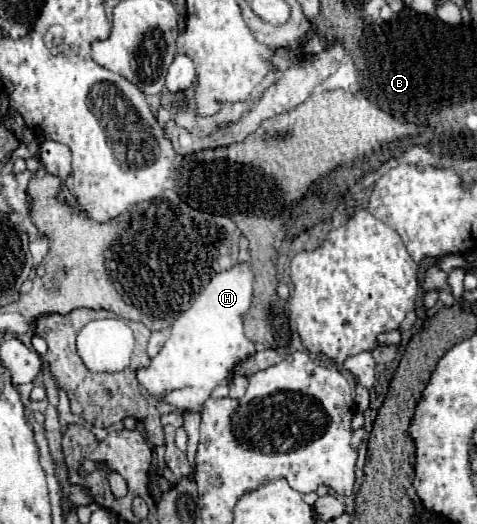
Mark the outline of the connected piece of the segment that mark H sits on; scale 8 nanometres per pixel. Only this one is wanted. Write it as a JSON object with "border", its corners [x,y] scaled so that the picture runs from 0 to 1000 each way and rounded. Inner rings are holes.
{"border":[[[520,500],[449,523],[407,580],[361,618],[361,641],[340,672],[319,683],[310,702],[289,706],[294,733],[319,756],[361,760],[352,767],[377,782],[423,782],[440,748],[461,733],[478,733],[491,695],[537,672],[532,656],[512,637],[507,615],[507,603],[528,584],[528,550],[532,515]]]}

